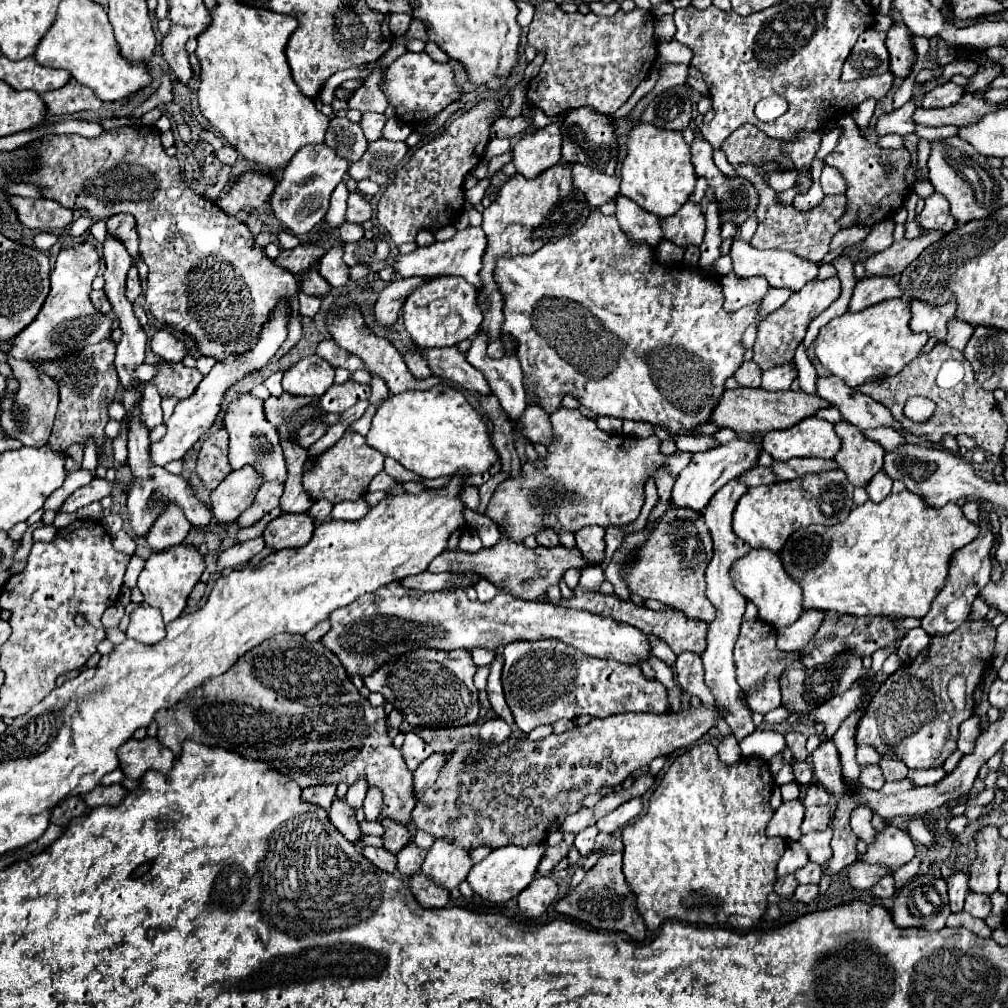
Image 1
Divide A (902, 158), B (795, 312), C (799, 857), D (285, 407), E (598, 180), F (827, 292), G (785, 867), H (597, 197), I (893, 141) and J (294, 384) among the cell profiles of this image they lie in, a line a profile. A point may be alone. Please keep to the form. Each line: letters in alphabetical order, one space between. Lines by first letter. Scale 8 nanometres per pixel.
A
B F
C G
D
E H
I
J

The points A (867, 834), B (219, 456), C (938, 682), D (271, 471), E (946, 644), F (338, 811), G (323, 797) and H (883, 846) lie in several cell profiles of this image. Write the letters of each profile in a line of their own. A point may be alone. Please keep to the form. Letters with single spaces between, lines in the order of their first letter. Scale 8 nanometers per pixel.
A
B
C E
D
F
G
H

